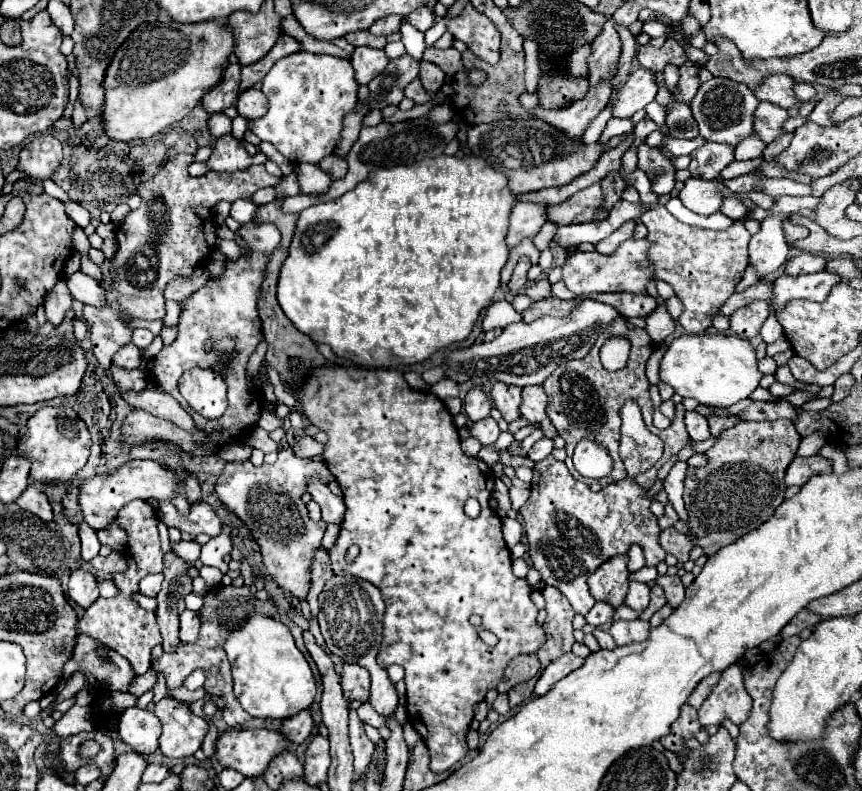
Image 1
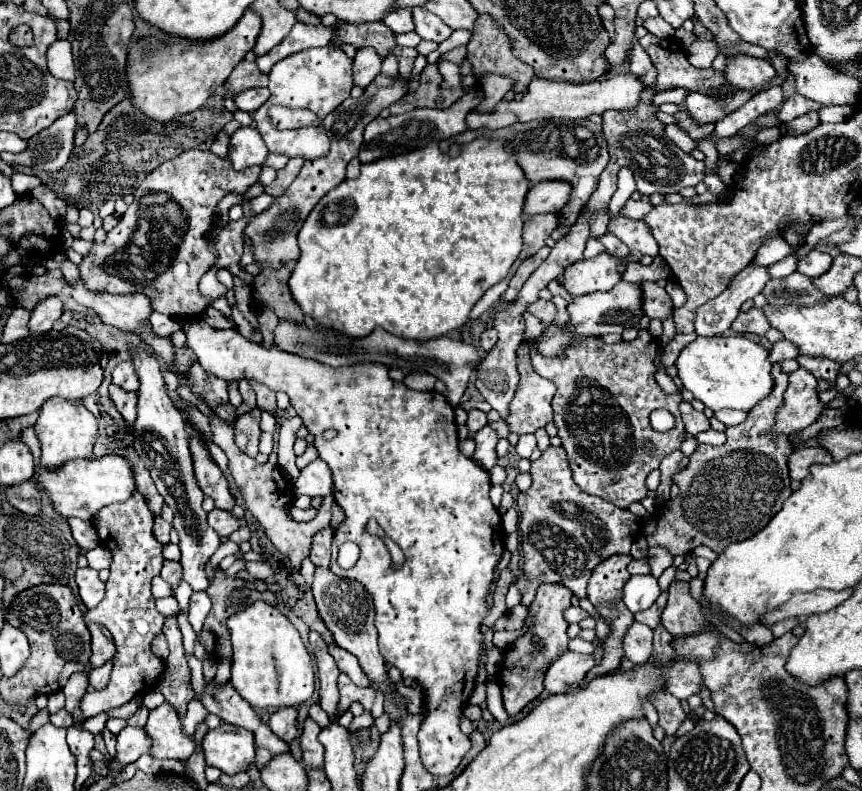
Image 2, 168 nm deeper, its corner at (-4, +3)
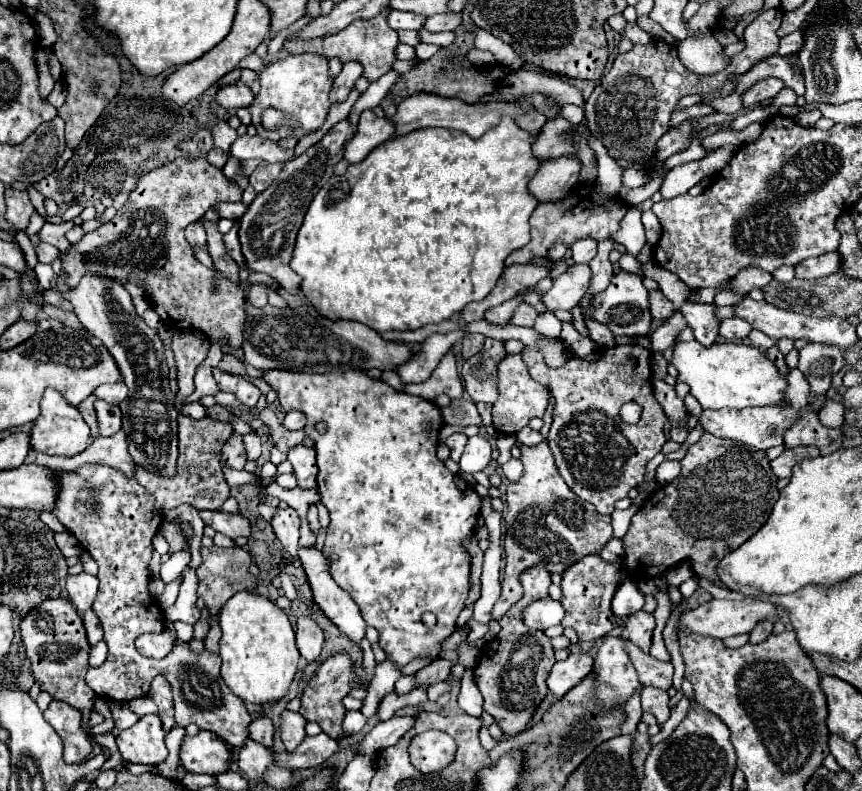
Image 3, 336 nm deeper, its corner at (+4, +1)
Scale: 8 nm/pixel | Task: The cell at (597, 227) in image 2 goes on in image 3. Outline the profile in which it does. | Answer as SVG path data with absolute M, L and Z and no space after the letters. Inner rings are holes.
M582 239L570 247L574 263L590 263L596 255L596 241L594 239Z

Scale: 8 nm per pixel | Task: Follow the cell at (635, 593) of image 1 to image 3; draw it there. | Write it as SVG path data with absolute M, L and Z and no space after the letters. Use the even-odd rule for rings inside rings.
M626 579L618 587L618 591L616 591L614 599L612 599L612 613L616 617L628 617L634 611L640 611L642 605L644 605L644 595L638 591L636 583Z

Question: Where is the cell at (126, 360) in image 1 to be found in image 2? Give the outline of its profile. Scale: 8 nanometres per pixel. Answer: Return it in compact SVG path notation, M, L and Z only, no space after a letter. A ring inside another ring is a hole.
M124 361L124 363L116 365L114 371L112 371L112 381L116 385L122 385L128 391L136 391L140 387L140 379L136 375L136 369L134 369L132 361Z

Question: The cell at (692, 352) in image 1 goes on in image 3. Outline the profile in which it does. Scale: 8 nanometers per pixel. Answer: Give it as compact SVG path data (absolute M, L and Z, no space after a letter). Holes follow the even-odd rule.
M676 341L670 363L680 371L678 381L690 385L690 393L704 409L744 409L786 403L786 377L760 349L752 345L714 343L712 347L702 347L698 341Z

